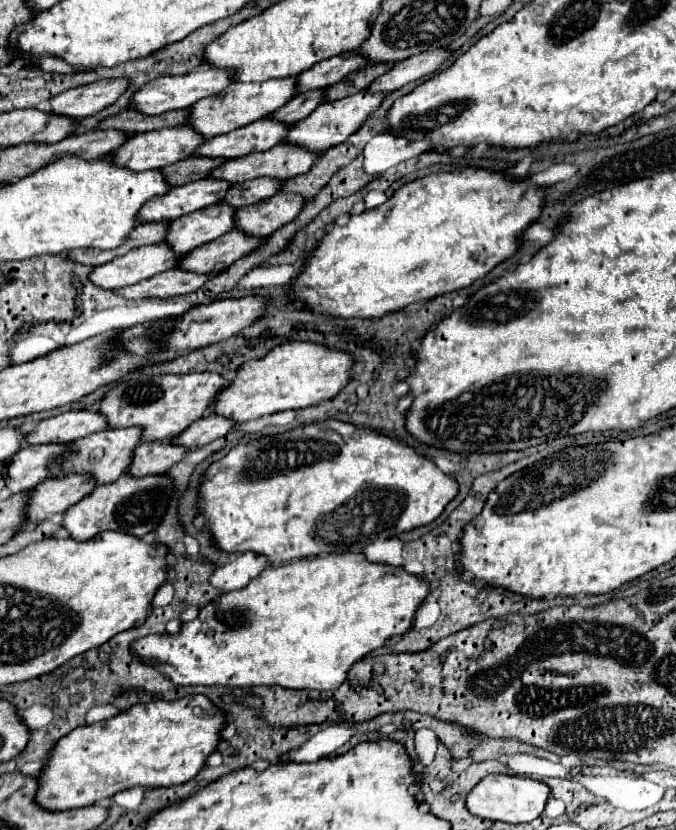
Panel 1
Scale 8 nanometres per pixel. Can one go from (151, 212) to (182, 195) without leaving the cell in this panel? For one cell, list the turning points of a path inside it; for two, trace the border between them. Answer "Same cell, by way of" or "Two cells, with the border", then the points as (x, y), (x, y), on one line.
Same cell, by way of (157, 209), (167, 214), (170, 206), (178, 201)

